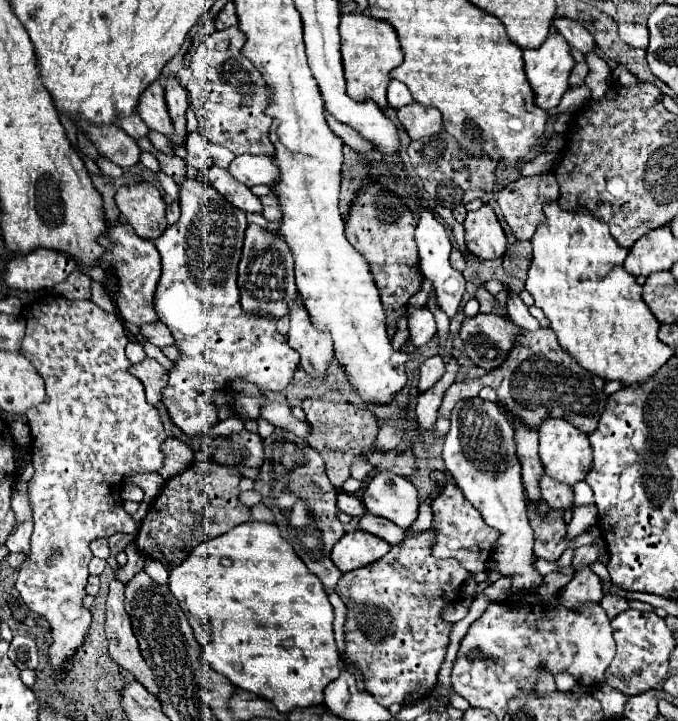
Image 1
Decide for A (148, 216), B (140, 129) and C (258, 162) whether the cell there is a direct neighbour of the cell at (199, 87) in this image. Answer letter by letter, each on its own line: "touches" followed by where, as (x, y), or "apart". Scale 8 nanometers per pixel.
A: apart
B: apart
C: touches (254, 154)

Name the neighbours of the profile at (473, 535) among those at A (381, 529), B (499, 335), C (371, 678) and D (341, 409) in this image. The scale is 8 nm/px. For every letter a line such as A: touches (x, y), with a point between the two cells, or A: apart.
A: apart
B: apart
C: touches (447, 557)
D: apart

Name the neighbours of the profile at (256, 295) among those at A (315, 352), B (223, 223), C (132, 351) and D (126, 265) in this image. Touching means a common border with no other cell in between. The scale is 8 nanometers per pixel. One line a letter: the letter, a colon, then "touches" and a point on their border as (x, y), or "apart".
A: touches (288, 302)
B: touches (237, 285)
C: apart
D: apart

